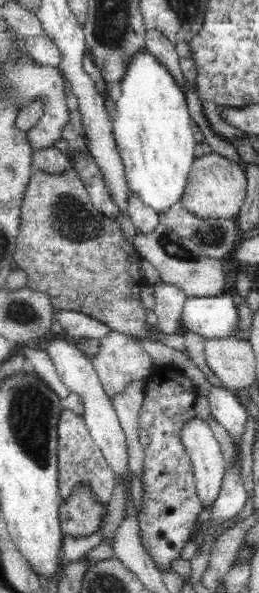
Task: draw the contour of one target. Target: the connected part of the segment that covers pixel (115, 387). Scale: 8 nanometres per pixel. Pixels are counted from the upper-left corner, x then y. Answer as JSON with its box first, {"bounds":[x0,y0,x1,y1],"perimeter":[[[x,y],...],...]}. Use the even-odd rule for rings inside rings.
{"bounds":[89,331,152,396],"perimeter":[[[109,331],[100,338],[98,354],[89,358],[107,396],[119,394],[130,382],[148,378],[152,358],[130,336]]]}

